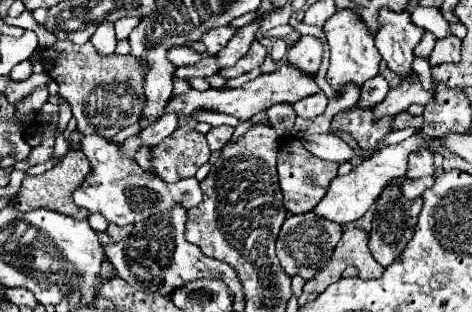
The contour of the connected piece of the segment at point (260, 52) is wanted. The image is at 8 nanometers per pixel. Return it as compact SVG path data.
M254 41L252 47L250 47L250 51L248 51L242 59L238 59L238 63L236 63L234 67L230 67L230 69L220 69L220 75L226 77L226 79L228 79L228 77L244 75L244 73L252 71L254 67L258 67L258 65L264 61L266 55L268 55L268 49L266 49L260 41Z

